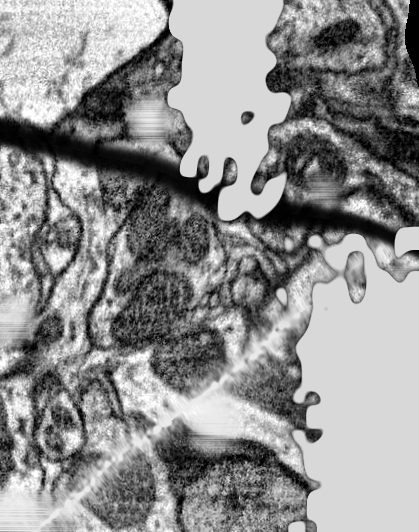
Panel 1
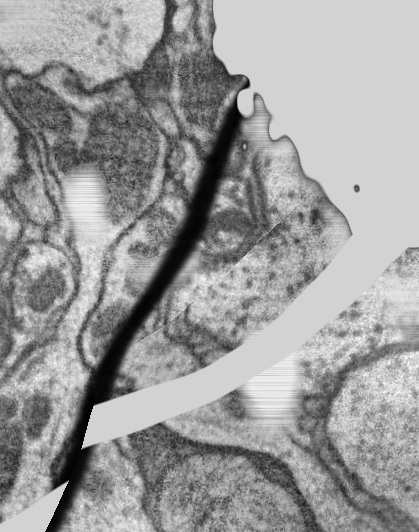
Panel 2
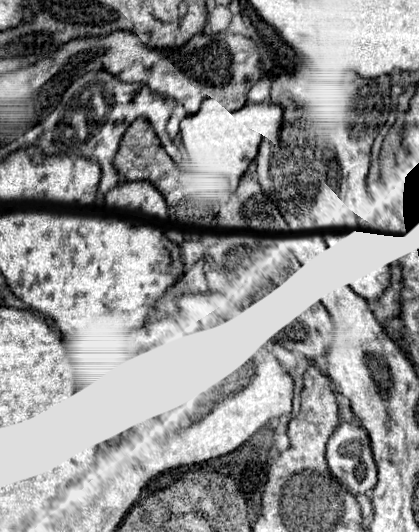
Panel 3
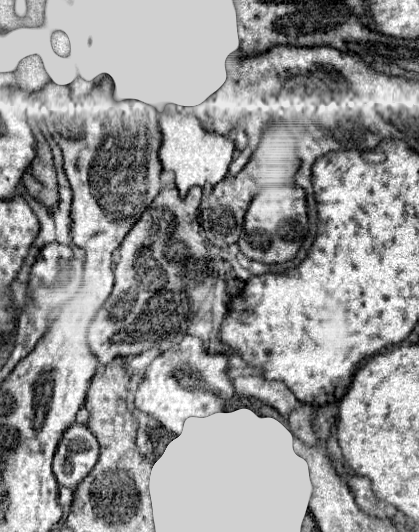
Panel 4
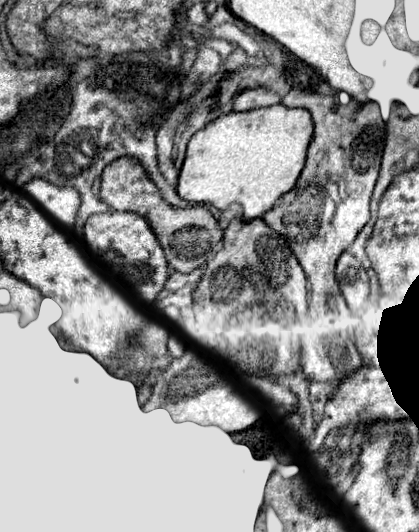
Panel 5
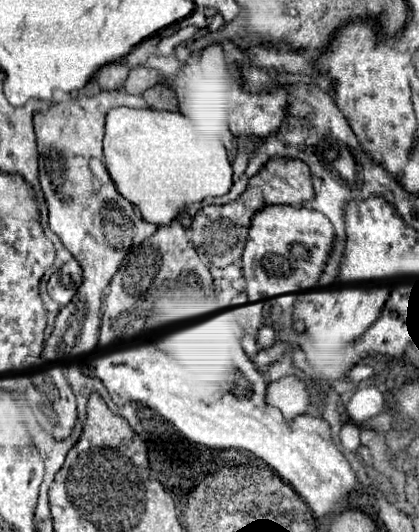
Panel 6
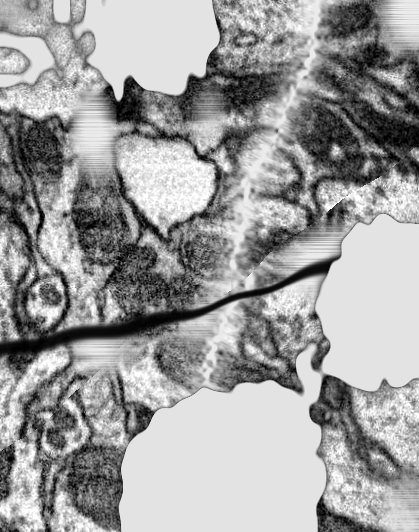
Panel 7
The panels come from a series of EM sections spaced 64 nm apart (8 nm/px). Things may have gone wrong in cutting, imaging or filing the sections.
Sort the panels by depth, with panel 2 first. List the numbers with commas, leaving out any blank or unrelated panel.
2, 4, 3, 7, 1, 5, 6

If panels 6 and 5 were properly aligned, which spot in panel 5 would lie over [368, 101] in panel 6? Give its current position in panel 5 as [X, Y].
[44, 103]

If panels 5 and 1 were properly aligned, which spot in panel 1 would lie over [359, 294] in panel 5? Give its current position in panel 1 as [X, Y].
[56, 254]

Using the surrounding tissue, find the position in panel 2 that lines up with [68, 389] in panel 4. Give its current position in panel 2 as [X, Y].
[67, 395]

